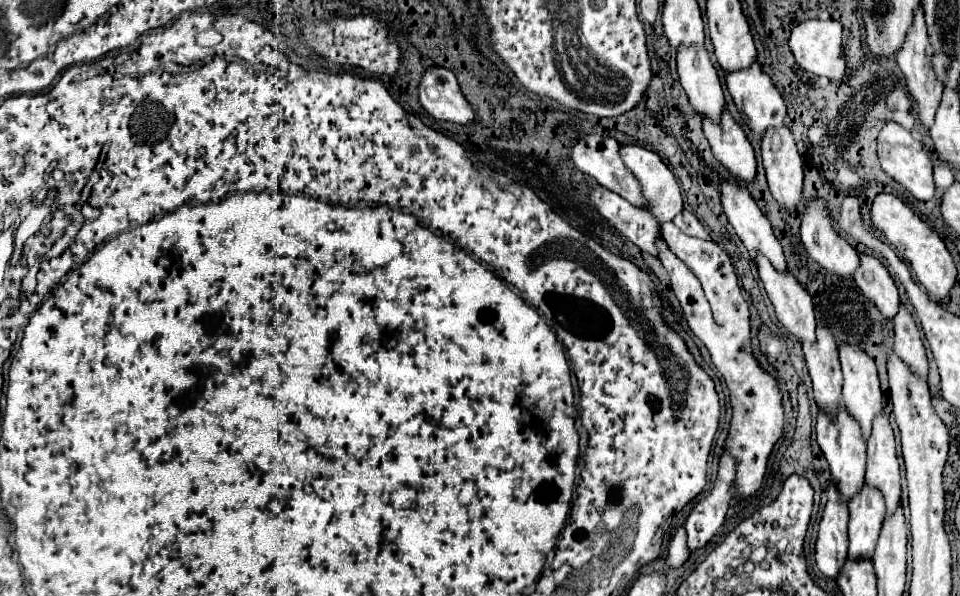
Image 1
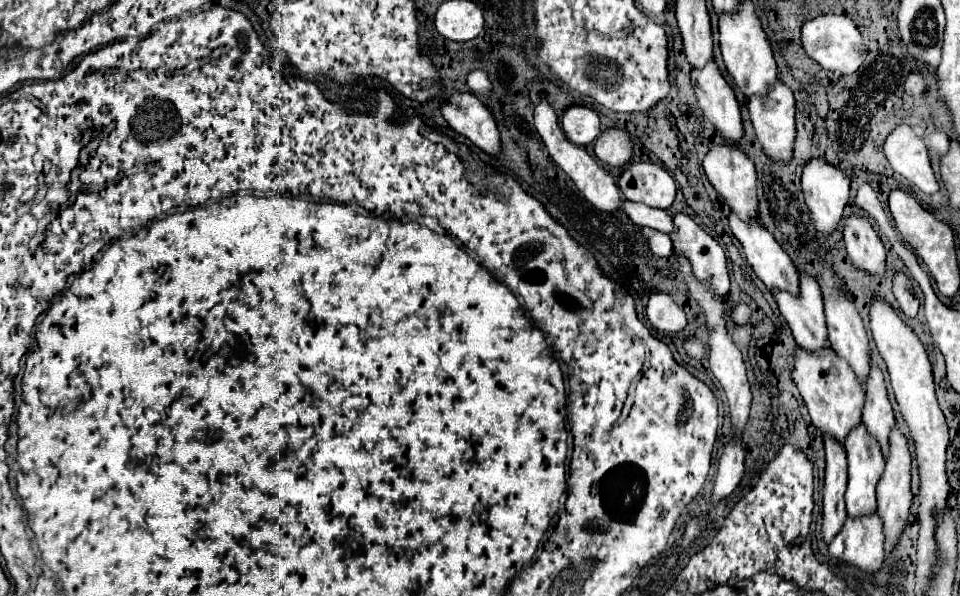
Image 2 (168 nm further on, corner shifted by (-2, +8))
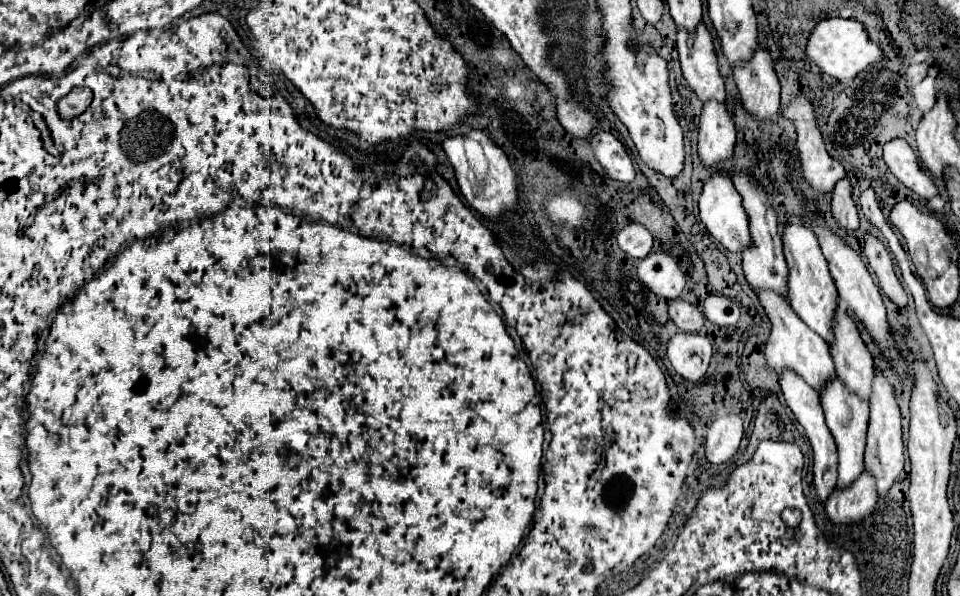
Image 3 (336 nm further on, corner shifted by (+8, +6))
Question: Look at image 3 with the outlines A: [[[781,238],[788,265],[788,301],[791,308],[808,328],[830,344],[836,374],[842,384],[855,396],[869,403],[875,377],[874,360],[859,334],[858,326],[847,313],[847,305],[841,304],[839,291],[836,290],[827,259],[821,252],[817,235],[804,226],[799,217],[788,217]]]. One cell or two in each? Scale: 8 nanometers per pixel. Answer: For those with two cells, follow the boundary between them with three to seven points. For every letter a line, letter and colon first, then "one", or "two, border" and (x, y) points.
A: two, border (840, 303), (834, 315), (835, 338), (832, 345)

